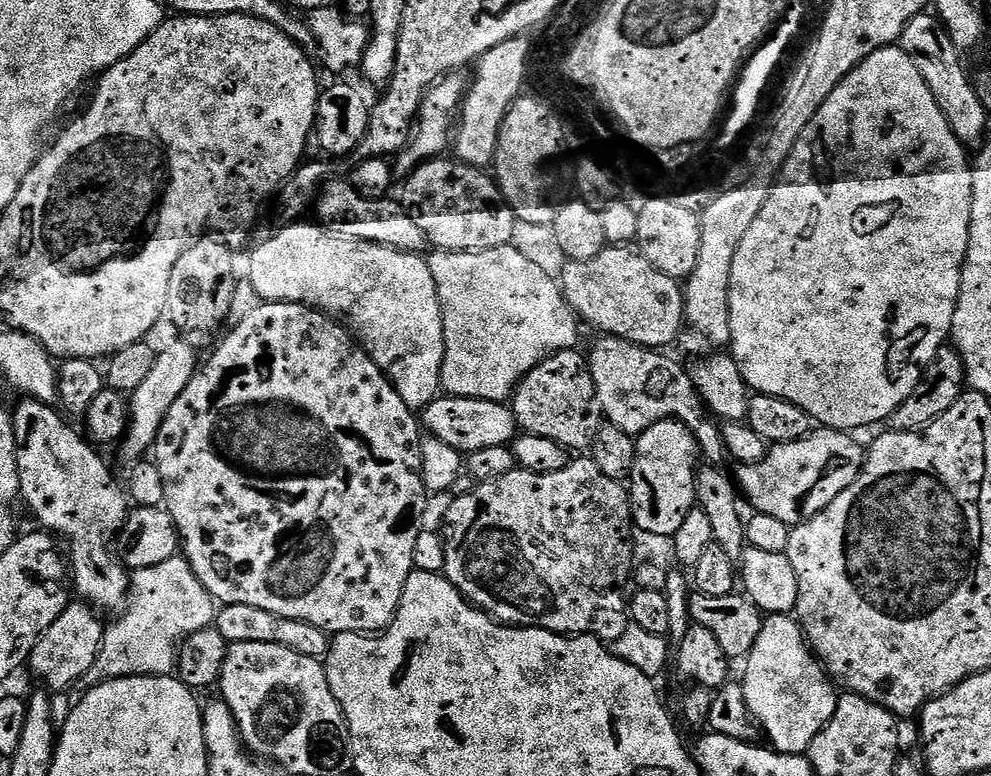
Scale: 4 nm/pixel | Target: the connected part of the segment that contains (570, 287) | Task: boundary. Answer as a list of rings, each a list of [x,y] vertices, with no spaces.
[[[609,246],[602,250],[602,254],[598,254],[589,260],[568,260],[565,268],[558,275],[558,283],[561,292],[564,293],[564,300],[571,306],[572,311],[576,313],[581,321],[584,320],[592,328],[597,328],[600,334],[604,336],[617,336],[620,340],[628,340],[631,344],[638,344],[642,348],[649,350],[667,349],[667,344],[672,344],[680,336],[680,327],[683,329],[686,324],[684,315],[684,294],[681,285],[666,274],[662,274],[662,270],[654,270],[654,266],[650,266],[650,262],[646,262],[646,258],[635,247],[632,246]]]

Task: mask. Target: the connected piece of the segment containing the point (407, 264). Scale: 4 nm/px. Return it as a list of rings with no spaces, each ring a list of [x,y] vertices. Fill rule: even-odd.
[[[297,222],[281,227],[277,236],[269,238],[265,244],[260,244],[252,252],[252,261],[248,264],[248,276],[252,279],[252,288],[260,295],[259,299],[264,302],[287,302],[289,304],[307,304],[310,308],[318,308],[328,313],[333,318],[339,318],[354,333],[357,341],[362,345],[365,352],[371,356],[372,361],[384,372],[384,376],[394,386],[398,398],[406,402],[406,406],[413,412],[420,414],[429,404],[441,395],[442,385],[442,362],[444,361],[444,319],[440,309],[438,290],[434,286],[434,274],[430,274],[430,266],[423,255],[414,252],[400,252],[397,248],[387,248],[385,244],[371,244],[365,240],[347,240],[344,236],[338,236],[328,231],[319,223]]]

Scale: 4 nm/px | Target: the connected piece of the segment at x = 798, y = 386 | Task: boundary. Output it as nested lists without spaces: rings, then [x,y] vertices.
[[[898,46],[879,48],[877,52],[867,56],[837,86],[834,94],[830,94],[830,98],[826,98],[826,102],[822,102],[822,106],[818,110],[818,114],[814,114],[810,126],[806,126],[806,130],[802,130],[802,138],[798,138],[798,142],[794,146],[792,157],[789,158],[782,173],[782,179],[772,185],[772,192],[766,198],[766,206],[762,206],[762,214],[758,214],[758,218],[754,218],[750,230],[746,230],[746,238],[742,238],[742,246],[738,246],[738,254],[734,254],[734,266],[730,270],[730,338],[732,339],[730,355],[734,358],[734,362],[738,362],[738,370],[742,370],[742,378],[748,381],[753,393],[794,402],[794,406],[806,410],[806,414],[811,416],[817,425],[823,426],[825,429],[839,430],[868,428],[871,424],[878,423],[879,420],[880,423],[887,421],[888,417],[892,415],[893,408],[902,406],[902,402],[906,402],[906,398],[916,389],[918,382],[924,376],[928,363],[936,357],[940,348],[945,347],[952,331],[954,310],[960,297],[960,283],[962,282],[963,264],[966,262],[967,244],[970,242],[972,169],[969,149],[960,144],[958,138],[954,138],[930,86],[926,86],[926,78],[922,78],[918,66],[914,66],[914,62]]]

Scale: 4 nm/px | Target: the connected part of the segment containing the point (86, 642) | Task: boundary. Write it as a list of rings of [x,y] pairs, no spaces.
[[[70,602],[66,610],[54,618],[51,626],[36,641],[28,658],[27,667],[32,668],[33,674],[45,684],[41,685],[53,693],[60,692],[63,688],[71,689],[73,684],[91,670],[99,656],[106,624],[100,621],[101,613],[91,603],[80,603],[82,604]]]

